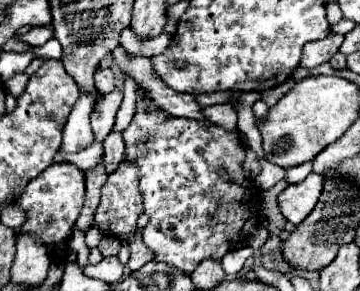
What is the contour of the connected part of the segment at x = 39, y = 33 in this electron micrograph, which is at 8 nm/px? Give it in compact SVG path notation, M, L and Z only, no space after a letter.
M44 25L44 27L32 27L26 35L20 37L20 41L28 43L28 45L44 45L52 37L54 37L54 29Z

